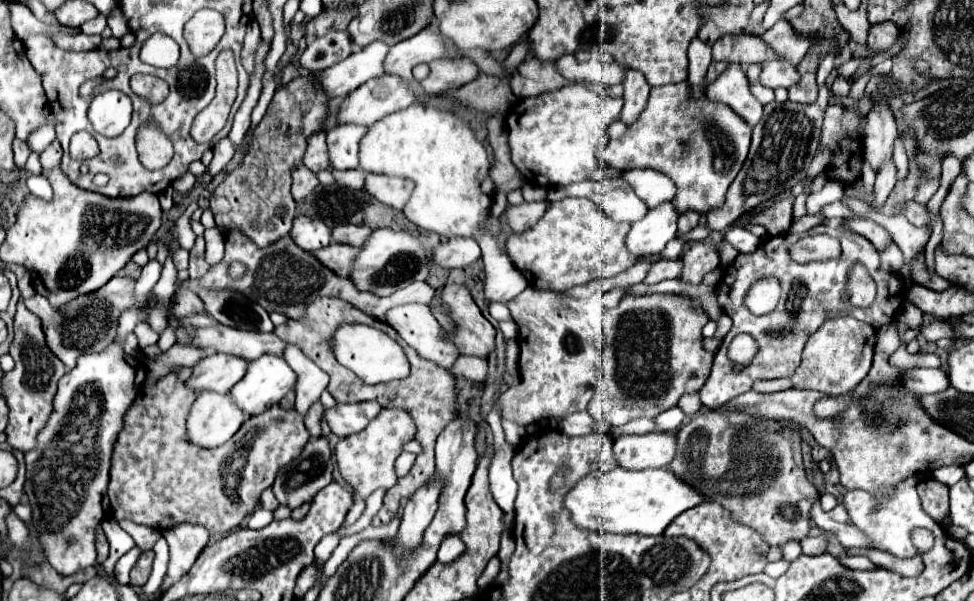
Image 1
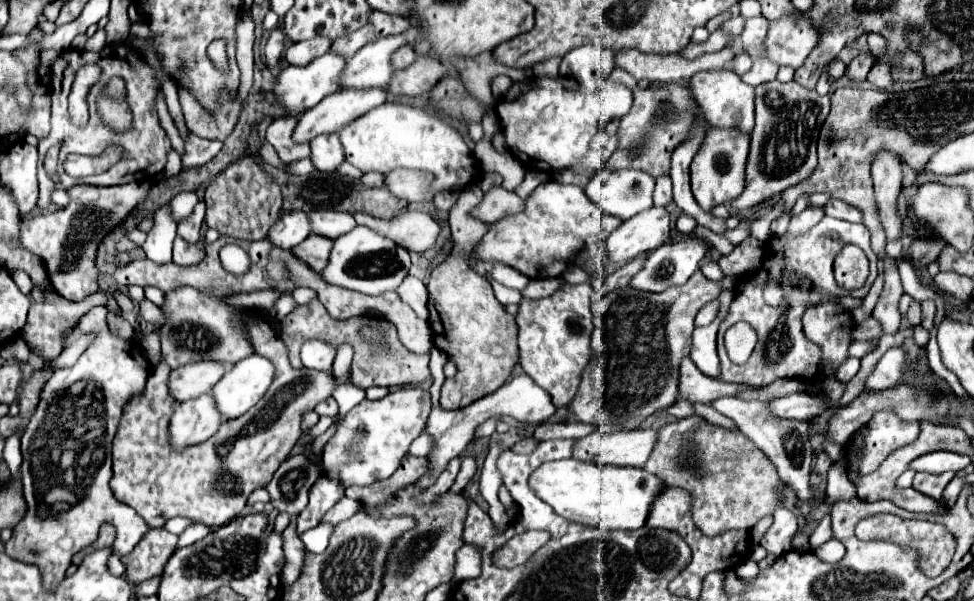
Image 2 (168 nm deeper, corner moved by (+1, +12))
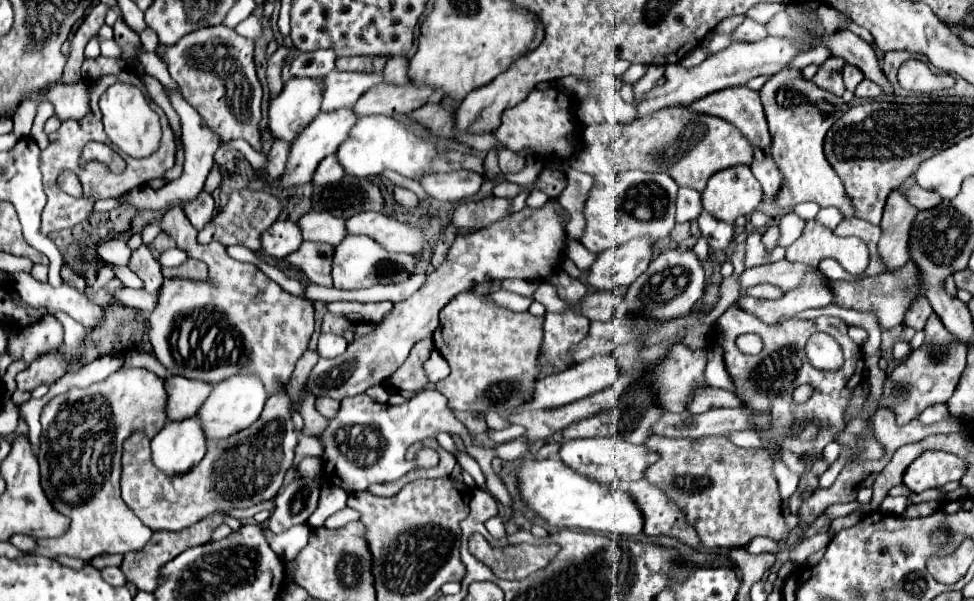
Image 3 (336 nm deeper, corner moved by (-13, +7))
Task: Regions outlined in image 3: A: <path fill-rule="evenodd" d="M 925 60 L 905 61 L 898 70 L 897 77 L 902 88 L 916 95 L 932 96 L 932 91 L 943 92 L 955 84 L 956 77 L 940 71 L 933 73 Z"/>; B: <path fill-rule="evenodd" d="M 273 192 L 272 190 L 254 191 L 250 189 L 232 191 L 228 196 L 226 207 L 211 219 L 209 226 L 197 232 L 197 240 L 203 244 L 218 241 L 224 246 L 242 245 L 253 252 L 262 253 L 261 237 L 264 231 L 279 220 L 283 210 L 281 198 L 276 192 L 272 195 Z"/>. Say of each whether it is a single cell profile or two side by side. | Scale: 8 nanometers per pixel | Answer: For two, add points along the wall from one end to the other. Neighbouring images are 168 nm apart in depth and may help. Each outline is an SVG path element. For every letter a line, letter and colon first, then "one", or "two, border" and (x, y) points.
A: one
B: one

